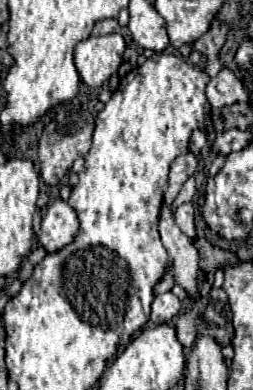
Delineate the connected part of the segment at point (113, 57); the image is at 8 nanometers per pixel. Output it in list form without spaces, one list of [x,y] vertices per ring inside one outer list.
[[[122,35],[106,37],[88,37],[76,45],[74,63],[88,87],[100,87],[118,71],[126,43]]]

